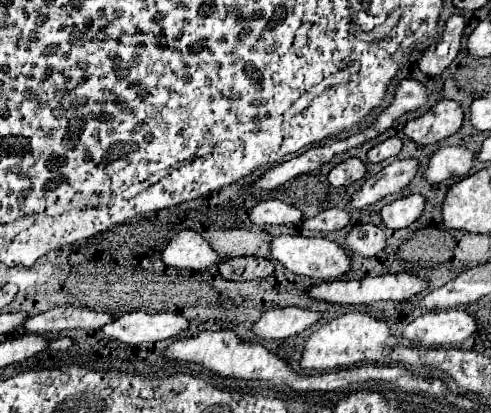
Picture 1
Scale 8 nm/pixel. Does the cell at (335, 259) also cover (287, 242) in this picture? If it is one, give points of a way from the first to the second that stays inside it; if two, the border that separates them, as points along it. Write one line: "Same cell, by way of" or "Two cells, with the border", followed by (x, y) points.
Same cell, by way of (314, 250)

